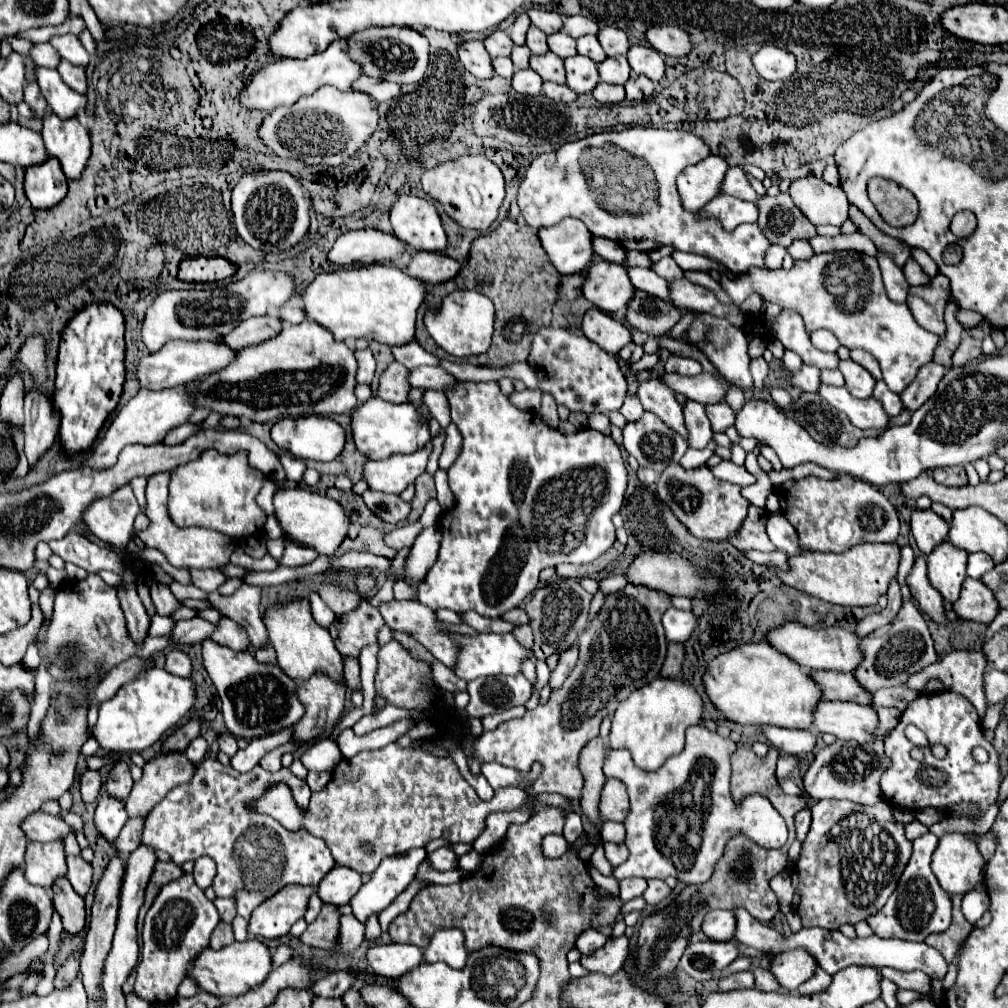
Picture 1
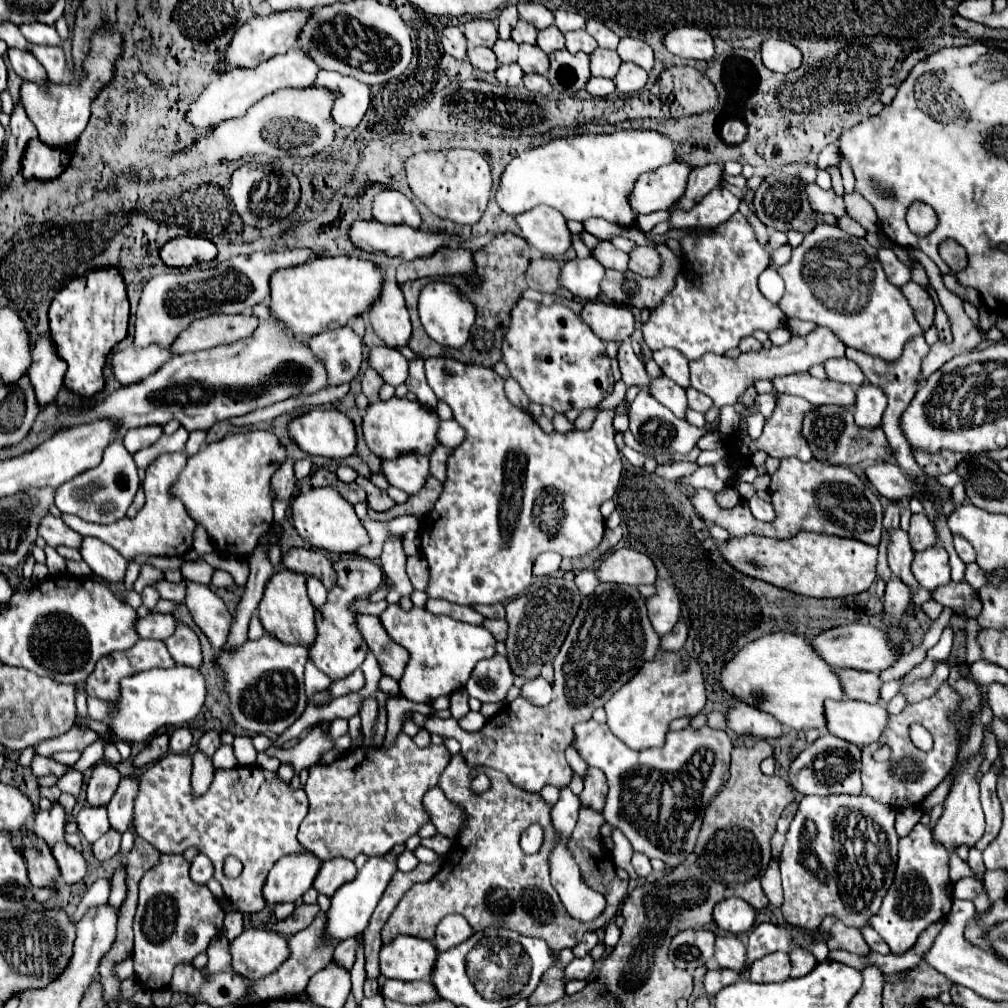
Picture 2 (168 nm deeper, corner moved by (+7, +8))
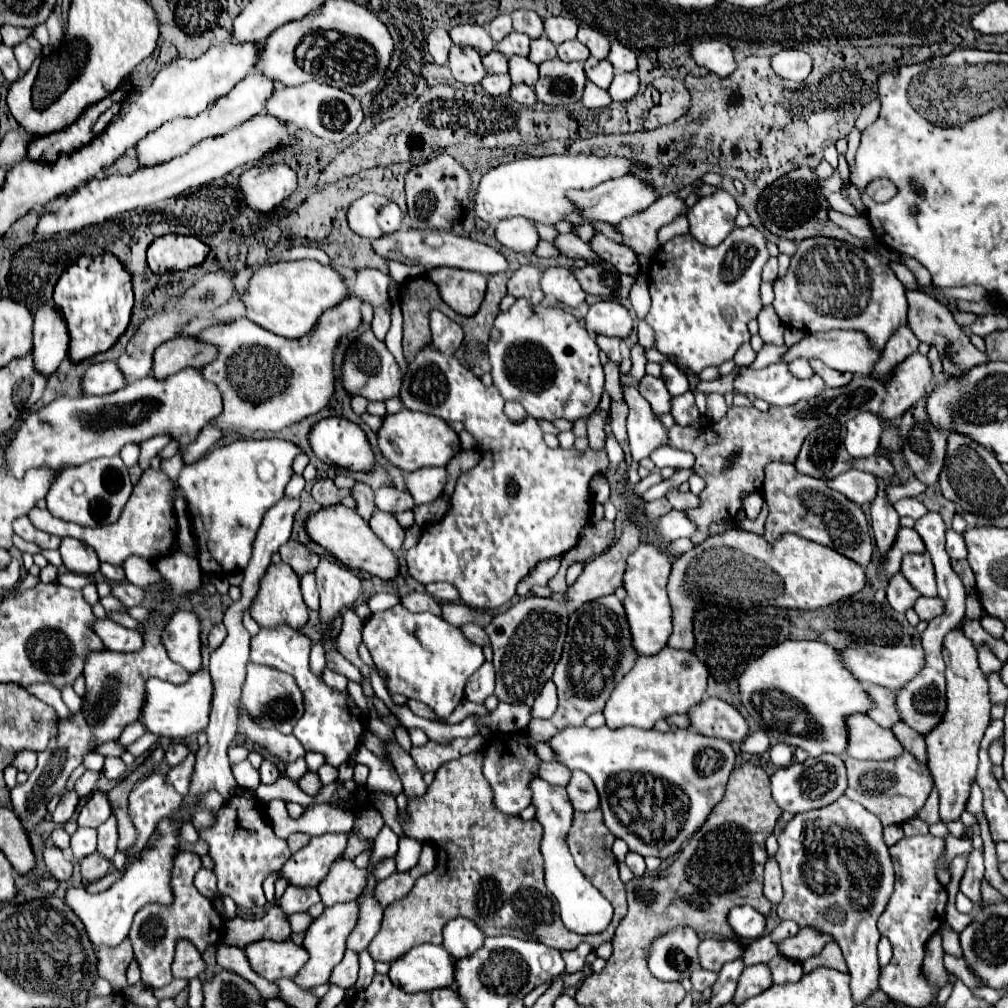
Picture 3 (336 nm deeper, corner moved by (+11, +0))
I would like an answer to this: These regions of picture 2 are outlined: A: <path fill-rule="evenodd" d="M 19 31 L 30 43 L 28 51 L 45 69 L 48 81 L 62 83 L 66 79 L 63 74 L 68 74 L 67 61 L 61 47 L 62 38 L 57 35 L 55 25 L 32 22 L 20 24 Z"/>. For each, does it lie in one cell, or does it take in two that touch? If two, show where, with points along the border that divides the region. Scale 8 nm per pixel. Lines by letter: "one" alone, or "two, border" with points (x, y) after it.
A: two, border (30, 44), (55, 44), (60, 46)

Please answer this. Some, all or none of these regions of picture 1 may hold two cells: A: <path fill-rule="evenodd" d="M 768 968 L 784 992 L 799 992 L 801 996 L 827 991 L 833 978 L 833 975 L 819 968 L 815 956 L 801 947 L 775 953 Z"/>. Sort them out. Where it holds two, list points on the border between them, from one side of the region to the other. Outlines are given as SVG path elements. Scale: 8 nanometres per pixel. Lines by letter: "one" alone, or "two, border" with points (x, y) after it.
A: two, border (818, 966), (814, 974), (798, 987), (798, 991)

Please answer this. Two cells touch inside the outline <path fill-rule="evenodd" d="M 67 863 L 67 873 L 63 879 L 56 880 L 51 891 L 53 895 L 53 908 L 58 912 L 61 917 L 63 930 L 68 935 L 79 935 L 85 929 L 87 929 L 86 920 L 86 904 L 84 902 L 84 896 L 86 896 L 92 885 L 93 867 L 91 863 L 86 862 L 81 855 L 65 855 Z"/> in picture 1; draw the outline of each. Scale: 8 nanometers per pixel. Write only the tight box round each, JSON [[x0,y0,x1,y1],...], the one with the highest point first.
[[65,855,93,897],[51,877,87,935]]

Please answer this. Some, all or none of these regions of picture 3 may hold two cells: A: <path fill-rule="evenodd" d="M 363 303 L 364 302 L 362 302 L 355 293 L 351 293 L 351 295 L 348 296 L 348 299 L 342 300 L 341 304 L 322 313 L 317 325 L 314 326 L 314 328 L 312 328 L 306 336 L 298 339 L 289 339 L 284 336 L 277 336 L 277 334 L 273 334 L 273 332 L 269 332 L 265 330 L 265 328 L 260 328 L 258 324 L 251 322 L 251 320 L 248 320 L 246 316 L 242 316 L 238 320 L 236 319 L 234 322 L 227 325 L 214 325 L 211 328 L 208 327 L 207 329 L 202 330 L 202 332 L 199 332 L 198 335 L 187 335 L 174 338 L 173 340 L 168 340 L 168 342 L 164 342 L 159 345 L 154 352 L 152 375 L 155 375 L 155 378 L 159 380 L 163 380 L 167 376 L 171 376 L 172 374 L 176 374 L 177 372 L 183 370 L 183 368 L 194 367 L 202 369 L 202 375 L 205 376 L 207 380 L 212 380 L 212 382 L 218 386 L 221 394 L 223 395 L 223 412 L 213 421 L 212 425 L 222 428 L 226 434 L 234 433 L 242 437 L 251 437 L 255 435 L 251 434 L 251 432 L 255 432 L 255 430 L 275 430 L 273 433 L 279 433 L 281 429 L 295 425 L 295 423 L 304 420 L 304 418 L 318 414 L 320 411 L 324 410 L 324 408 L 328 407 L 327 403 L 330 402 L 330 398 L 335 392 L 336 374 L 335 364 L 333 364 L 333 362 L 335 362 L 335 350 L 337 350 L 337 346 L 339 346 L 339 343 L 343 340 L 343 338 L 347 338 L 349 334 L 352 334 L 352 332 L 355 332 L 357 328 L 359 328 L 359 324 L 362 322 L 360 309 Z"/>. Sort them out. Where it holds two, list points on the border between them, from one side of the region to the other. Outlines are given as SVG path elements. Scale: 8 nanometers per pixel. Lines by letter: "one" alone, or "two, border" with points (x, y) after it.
A: two, border (198, 335), (197, 337), (203, 342), (211, 343), (217, 349), (217, 356), (201, 368)

